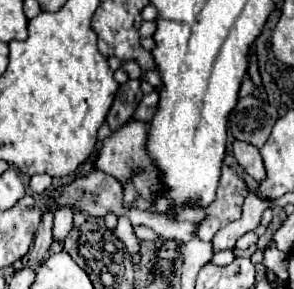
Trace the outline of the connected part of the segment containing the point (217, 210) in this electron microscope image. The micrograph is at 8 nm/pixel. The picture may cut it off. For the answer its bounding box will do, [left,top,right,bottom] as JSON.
[198,167,248,241]

